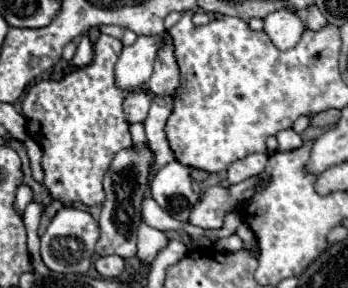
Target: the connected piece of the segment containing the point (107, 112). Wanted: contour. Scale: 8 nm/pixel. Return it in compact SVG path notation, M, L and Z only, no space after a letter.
M101 34L95 44L95 58L89 66L79 68L67 74L63 80L39 80L33 84L23 100L23 114L29 120L29 134L43 148L43 170L45 170L45 188L49 194L69 206L71 202L81 202L85 206L101 204L105 200L103 176L113 160L113 156L131 144L129 122L123 114L123 100L129 92L115 86L115 62L123 50L121 40Z

